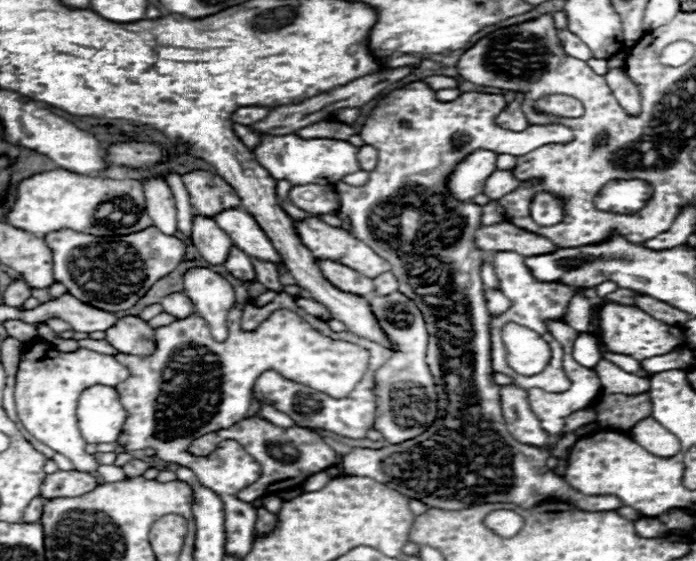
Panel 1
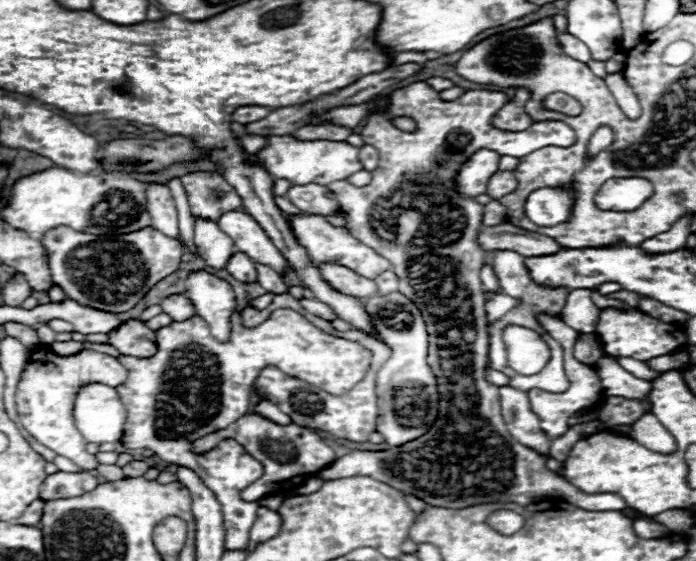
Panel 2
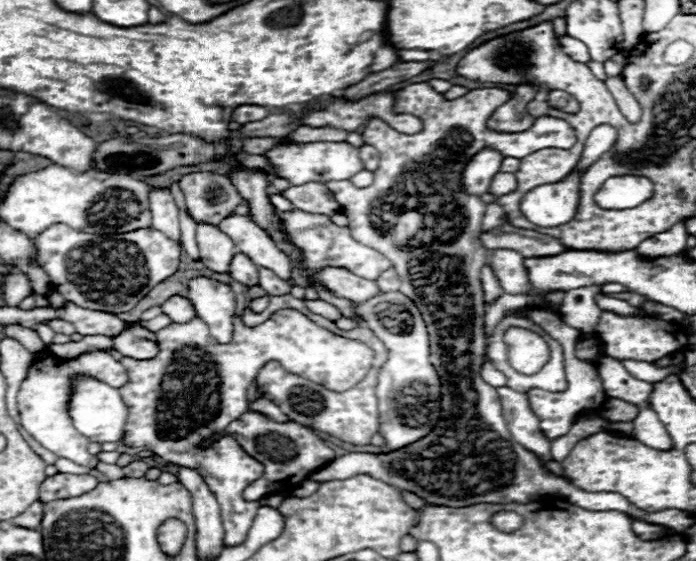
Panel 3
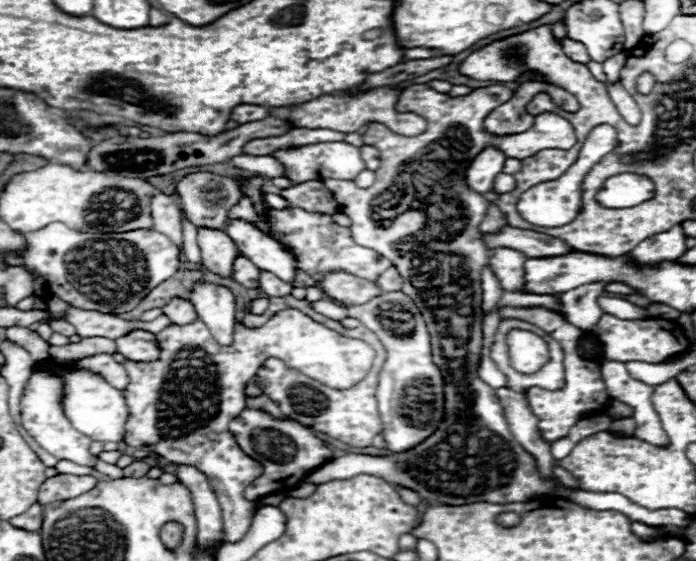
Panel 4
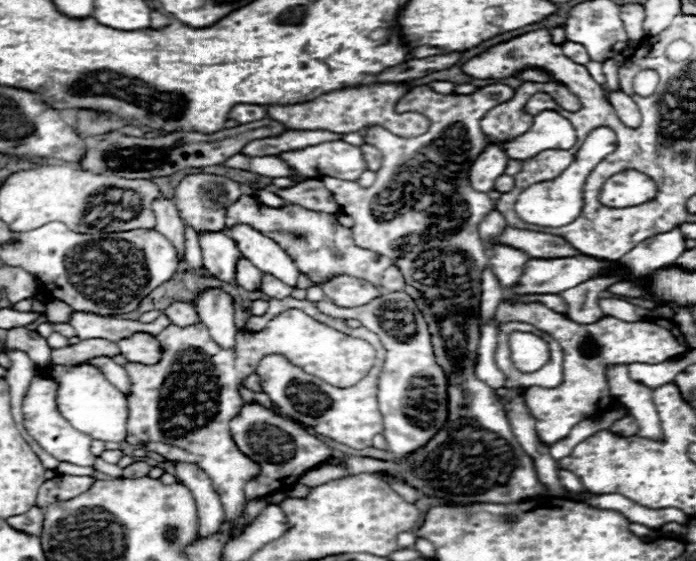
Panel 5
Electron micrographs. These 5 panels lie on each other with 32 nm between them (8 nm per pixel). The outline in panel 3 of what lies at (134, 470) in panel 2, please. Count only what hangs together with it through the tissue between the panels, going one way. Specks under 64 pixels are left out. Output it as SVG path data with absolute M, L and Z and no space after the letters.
M134 460L132 464L124 466L124 476L126 478L142 478L144 476L144 462L142 460Z

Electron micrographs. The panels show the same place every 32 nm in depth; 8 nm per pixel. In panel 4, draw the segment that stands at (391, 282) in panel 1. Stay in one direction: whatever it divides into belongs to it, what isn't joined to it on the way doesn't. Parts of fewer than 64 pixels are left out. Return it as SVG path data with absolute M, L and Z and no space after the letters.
M392 266L392 268L388 268L388 272L384 272L384 276L380 276L378 286L382 288L382 292L398 292L398 290L402 290L402 276Z

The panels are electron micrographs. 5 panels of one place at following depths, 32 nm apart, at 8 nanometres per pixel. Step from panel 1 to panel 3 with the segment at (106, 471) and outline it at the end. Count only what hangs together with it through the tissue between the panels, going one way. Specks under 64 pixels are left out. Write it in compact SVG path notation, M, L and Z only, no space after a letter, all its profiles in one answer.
M98 462L96 470L102 472L104 476L108 476L108 480L118 480L118 478L124 476L124 474L122 474L122 468L116 466L116 464L102 464L102 462Z

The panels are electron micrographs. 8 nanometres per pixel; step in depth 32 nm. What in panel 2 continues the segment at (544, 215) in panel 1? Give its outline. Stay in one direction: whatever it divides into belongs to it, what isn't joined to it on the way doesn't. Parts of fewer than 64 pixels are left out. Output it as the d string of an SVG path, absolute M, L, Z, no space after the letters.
M538 188L524 202L526 216L536 226L556 226L572 216L574 192L566 188Z

